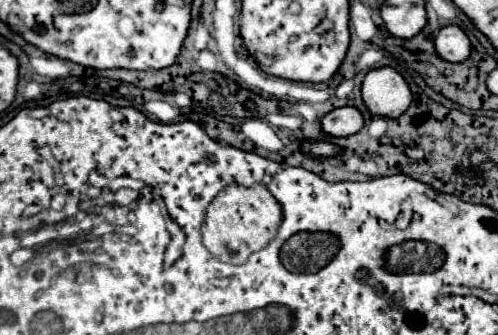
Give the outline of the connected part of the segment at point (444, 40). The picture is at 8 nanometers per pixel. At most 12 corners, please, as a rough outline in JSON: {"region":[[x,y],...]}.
{"region":[[459,26],[435,34],[435,48],[447,62],[463,62],[471,42]]}

